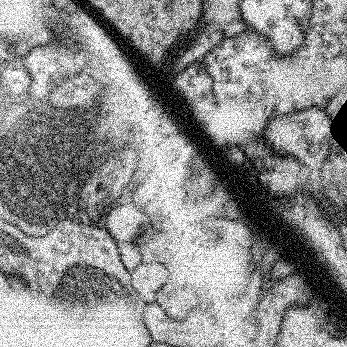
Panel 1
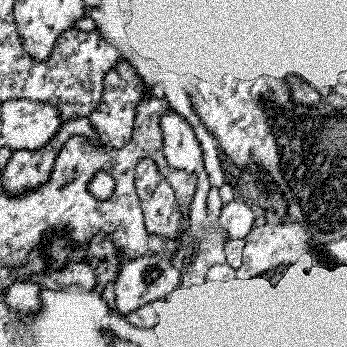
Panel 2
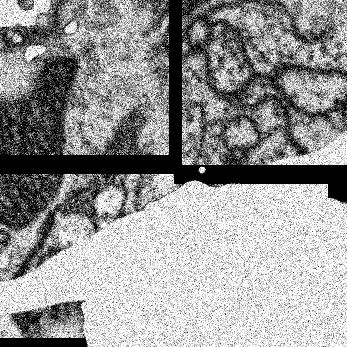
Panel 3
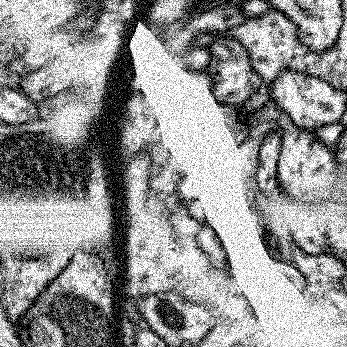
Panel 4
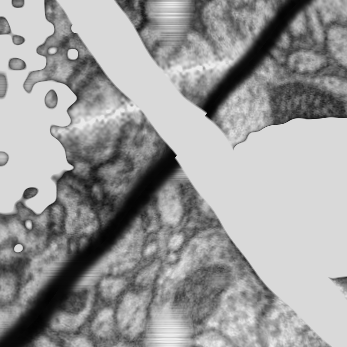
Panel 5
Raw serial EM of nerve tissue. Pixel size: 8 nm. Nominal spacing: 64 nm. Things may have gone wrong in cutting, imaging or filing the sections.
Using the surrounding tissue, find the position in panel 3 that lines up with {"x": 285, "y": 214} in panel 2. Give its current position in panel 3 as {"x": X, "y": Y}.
{"x": 56, "y": 201}

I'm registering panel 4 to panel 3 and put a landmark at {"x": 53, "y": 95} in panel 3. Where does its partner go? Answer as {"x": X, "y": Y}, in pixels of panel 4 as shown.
{"x": 84, "y": 145}

